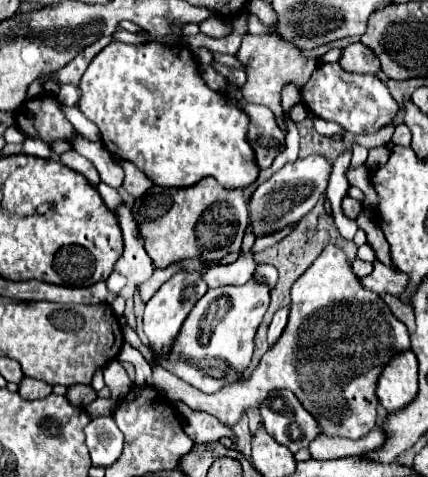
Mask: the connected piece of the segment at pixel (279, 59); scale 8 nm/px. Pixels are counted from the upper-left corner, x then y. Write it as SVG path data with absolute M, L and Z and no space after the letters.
M246 35L238 53L234 55L246 69L246 85L242 87L244 99L246 103L258 103L258 105L266 105L276 121L280 125L284 125L284 111L282 111L282 87L292 83L296 85L296 89L302 89L304 83L308 83L310 75L316 69L316 61L302 57L302 53L298 51L298 47L294 47L292 43L284 43L278 35Z

